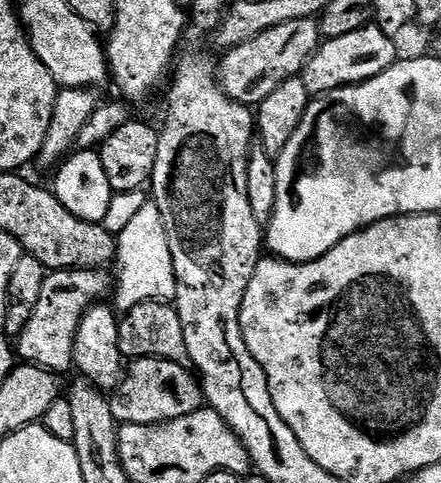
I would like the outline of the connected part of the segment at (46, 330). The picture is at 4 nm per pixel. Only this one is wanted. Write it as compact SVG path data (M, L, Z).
M68 268L54 270L47 275L40 290L40 302L32 310L32 318L22 328L16 338L16 356L23 364L35 364L55 374L74 368L74 339L76 330L89 308L103 299L111 291L112 276L109 271L97 268Z

